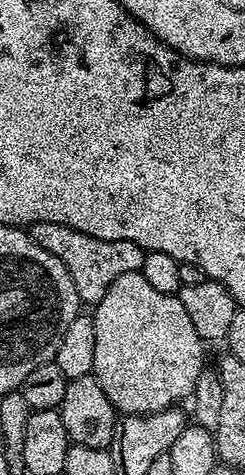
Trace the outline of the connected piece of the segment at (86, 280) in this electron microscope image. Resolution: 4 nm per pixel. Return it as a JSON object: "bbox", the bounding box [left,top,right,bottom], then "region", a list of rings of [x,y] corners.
{"bbox":[27,222,146,304],"region":[[[37,222],[35,225],[28,227],[27,233],[30,238],[35,240],[35,244],[39,244],[39,248],[51,252],[51,256],[55,256],[61,261],[63,268],[67,268],[67,272],[75,284],[75,292],[81,297],[82,303],[85,304],[96,304],[99,300],[103,300],[103,296],[107,296],[107,288],[111,288],[111,284],[115,284],[115,280],[119,280],[119,276],[127,276],[127,272],[140,272],[146,256],[146,251],[127,240],[115,240],[114,242],[99,240],[99,236],[87,236],[87,232],[67,228],[67,224]]]}

